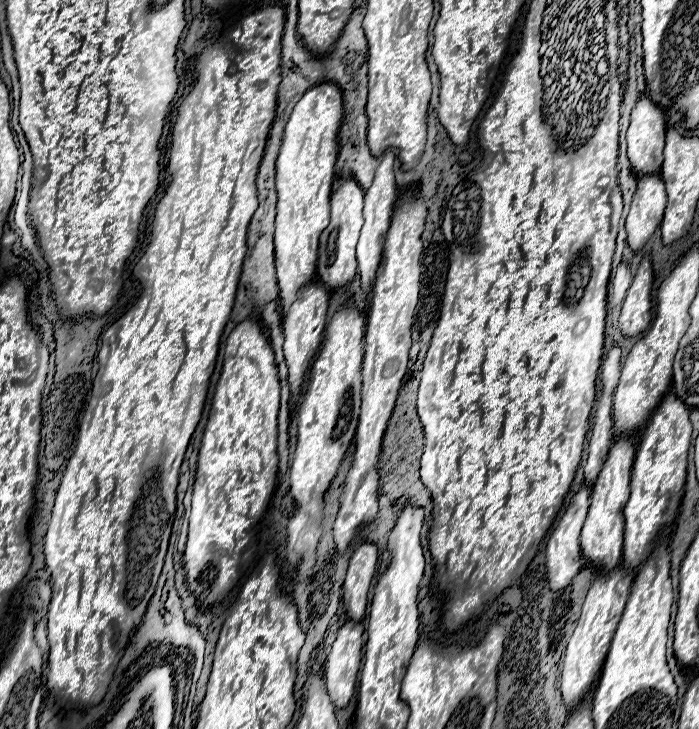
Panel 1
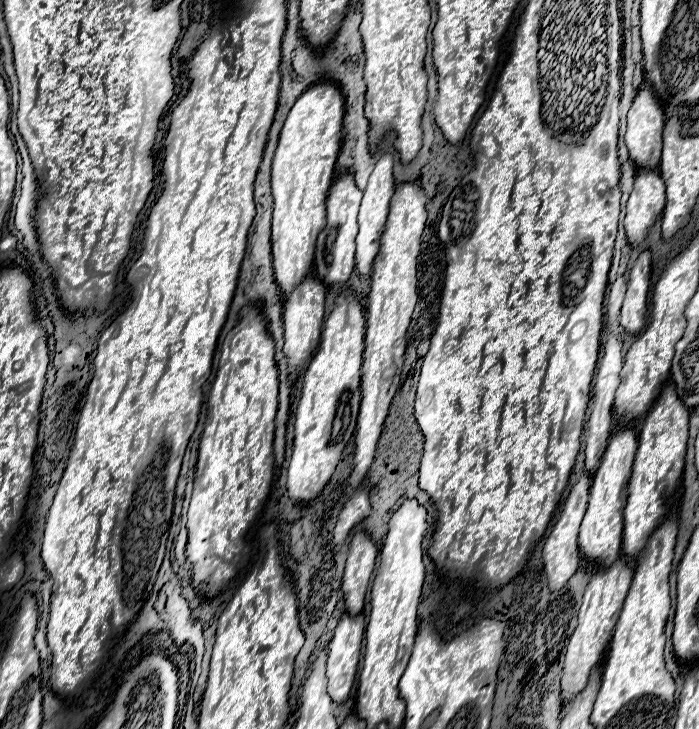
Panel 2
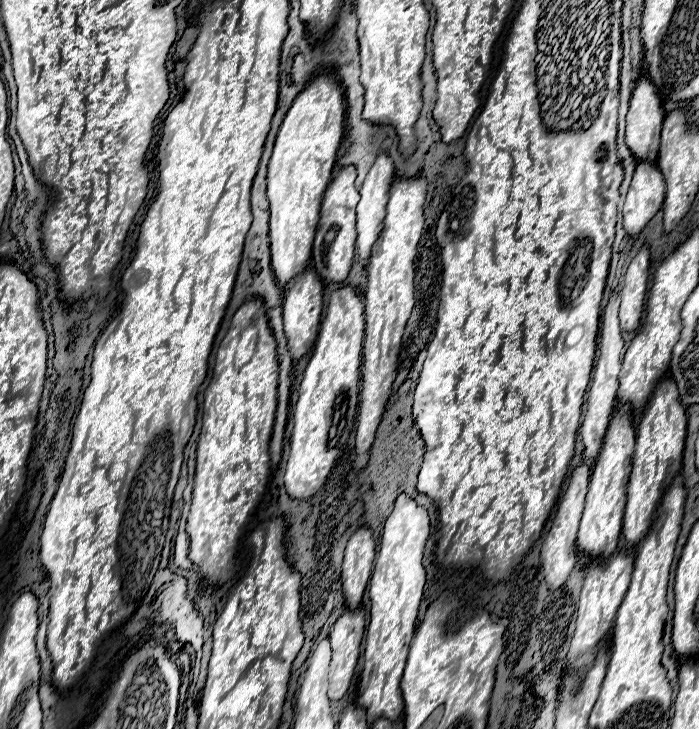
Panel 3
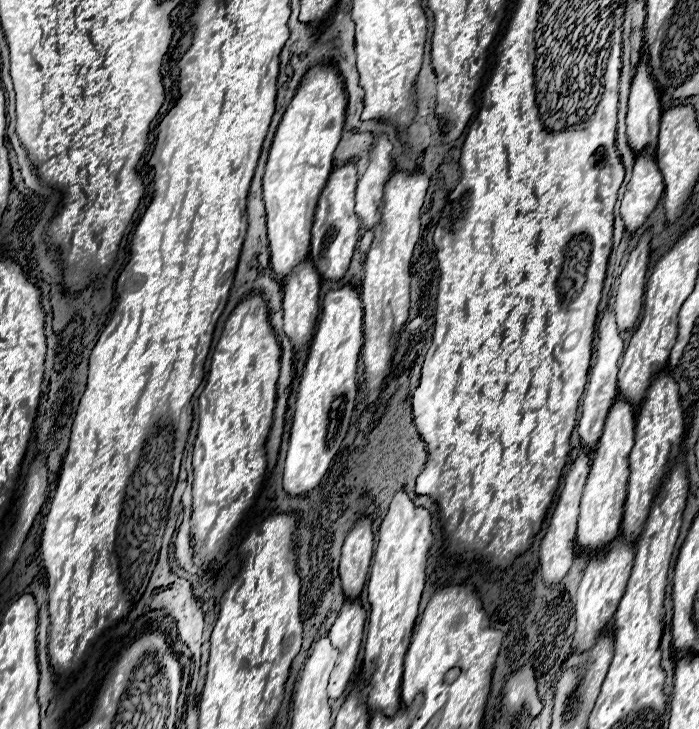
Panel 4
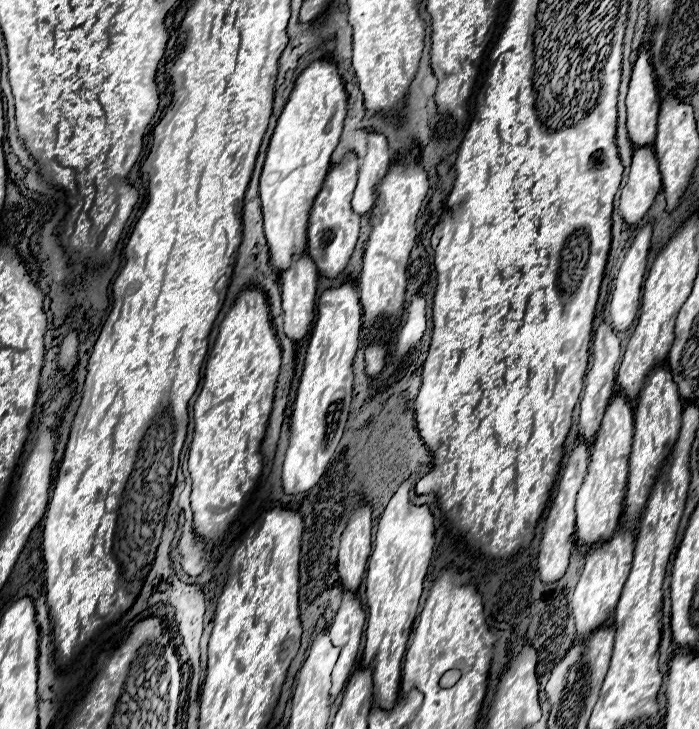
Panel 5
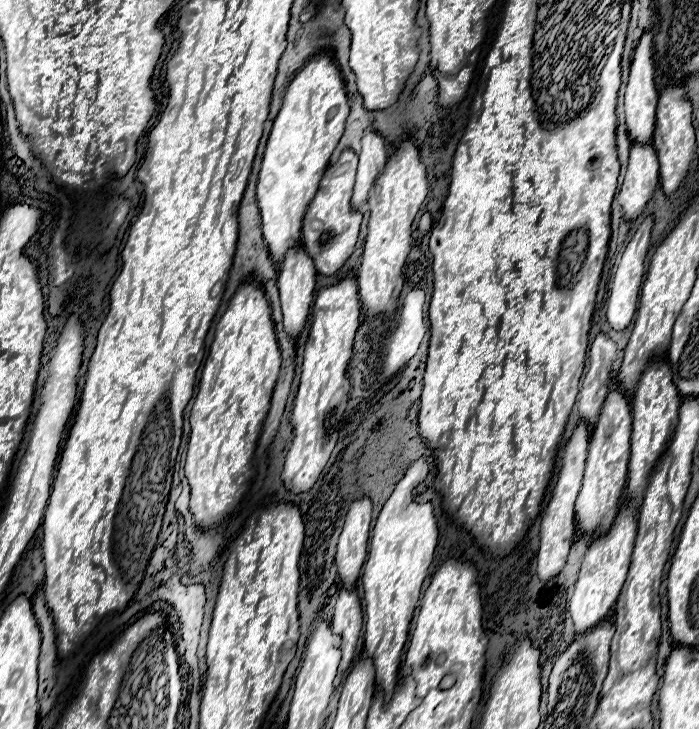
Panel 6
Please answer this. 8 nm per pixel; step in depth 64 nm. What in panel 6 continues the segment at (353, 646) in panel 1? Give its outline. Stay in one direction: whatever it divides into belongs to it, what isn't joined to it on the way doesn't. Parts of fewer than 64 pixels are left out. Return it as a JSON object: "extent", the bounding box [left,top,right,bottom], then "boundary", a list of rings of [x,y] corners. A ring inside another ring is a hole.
{"extent":[332,590,362,686],"boundary":[[[340,590],[340,596],[334,606],[332,628],[334,628],[334,634],[342,638],[342,662],[338,668],[338,678],[334,682],[338,686],[342,674],[348,670],[354,658],[358,634],[362,628],[362,606],[360,606],[360,598],[356,590]]]}

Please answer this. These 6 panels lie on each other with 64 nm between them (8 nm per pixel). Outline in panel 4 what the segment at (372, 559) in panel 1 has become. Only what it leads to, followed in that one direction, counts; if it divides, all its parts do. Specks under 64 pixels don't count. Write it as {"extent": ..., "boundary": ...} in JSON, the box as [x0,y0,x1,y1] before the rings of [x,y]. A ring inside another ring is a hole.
{"extent":[338,516,374,600],"boundary":[[[362,516],[360,520],[356,520],[356,524],[352,526],[352,530],[344,540],[340,566],[338,566],[338,574],[340,574],[346,598],[352,598],[352,600],[358,598],[366,582],[366,574],[368,574],[372,550],[374,550],[372,540],[374,536],[370,528],[370,518]]]}

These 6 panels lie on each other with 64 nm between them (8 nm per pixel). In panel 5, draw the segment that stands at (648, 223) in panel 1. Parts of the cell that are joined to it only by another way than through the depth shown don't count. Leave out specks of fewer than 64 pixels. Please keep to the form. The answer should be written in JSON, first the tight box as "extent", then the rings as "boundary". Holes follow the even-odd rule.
{"extent":[620,146,662,226],"boundary":[[[648,146],[636,148],[632,154],[628,182],[620,194],[622,218],[630,226],[636,226],[652,206],[660,188],[662,188],[662,180],[660,180],[658,160],[654,156],[654,150]]]}

